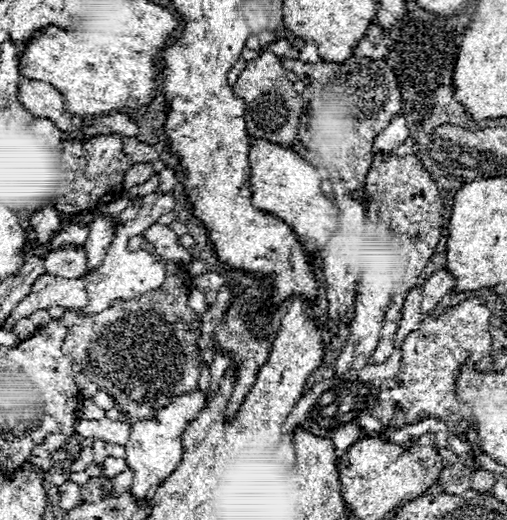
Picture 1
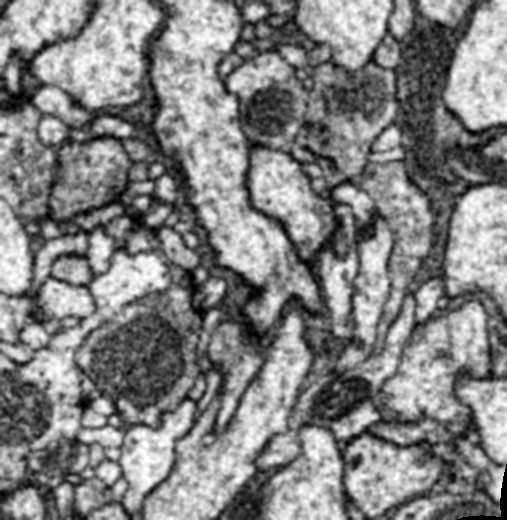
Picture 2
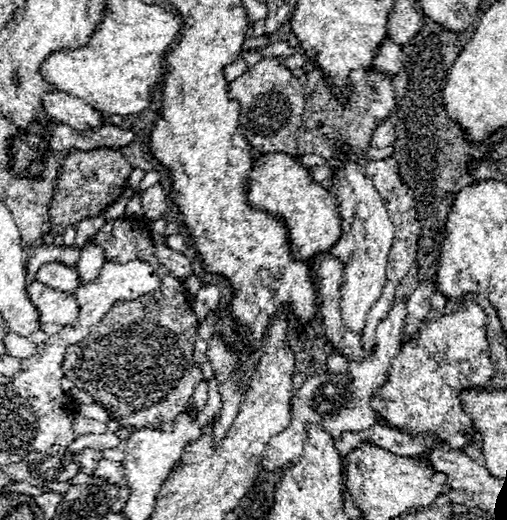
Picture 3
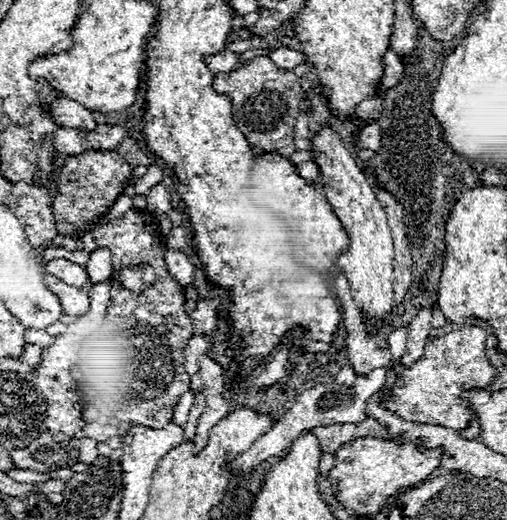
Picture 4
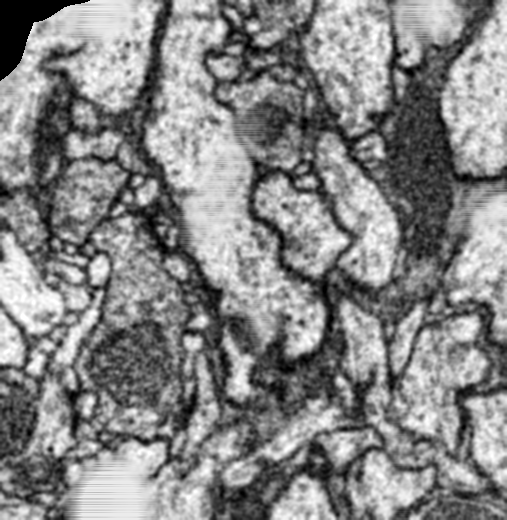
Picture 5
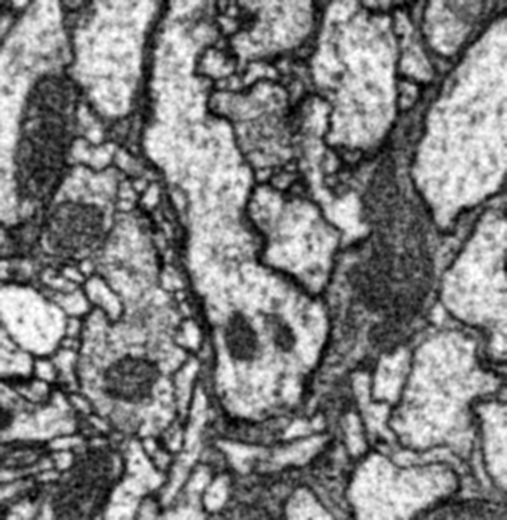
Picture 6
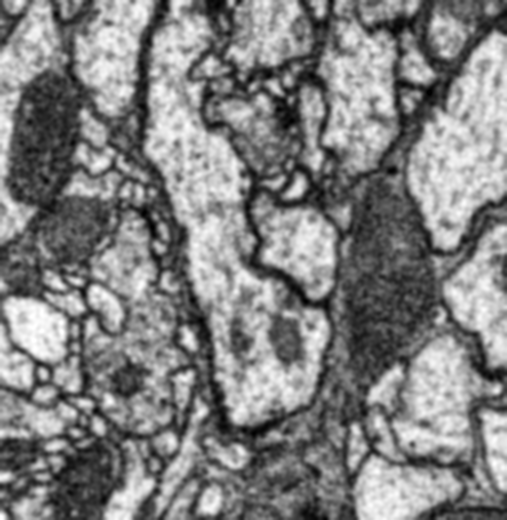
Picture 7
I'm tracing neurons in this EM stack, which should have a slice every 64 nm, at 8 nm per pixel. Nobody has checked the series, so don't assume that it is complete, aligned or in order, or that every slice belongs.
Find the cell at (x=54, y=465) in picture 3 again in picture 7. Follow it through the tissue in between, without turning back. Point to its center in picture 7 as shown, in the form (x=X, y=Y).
(x=3, y=463)

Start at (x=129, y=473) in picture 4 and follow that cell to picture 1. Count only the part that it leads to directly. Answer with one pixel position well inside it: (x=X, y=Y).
(x=156, y=447)

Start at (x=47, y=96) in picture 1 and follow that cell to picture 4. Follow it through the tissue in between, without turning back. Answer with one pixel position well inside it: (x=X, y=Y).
(x=66, y=112)

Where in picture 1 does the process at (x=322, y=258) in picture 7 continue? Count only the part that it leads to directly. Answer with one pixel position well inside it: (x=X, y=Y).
(x=287, y=188)

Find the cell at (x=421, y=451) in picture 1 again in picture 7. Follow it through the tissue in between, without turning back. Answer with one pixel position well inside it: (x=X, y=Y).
(x=389, y=499)

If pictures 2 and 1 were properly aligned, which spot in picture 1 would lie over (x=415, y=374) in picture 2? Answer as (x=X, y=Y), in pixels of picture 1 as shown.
(x=415, y=376)

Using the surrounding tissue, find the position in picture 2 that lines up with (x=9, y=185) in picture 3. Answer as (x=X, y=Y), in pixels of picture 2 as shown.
(x=5, y=184)

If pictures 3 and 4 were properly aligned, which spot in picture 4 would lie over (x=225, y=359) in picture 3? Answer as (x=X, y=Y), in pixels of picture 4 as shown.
(x=223, y=365)

